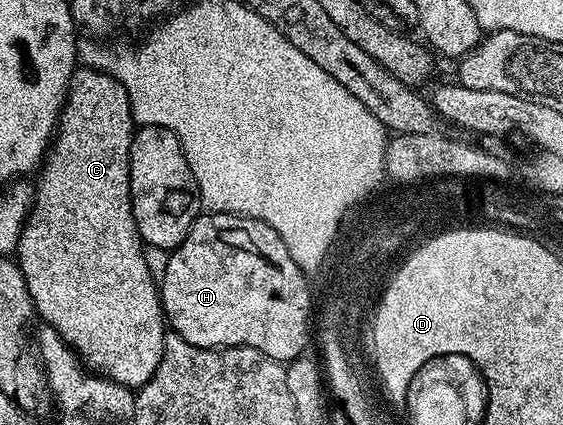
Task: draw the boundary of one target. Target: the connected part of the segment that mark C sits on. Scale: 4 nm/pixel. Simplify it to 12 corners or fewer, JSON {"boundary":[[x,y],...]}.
{"boundary":[[76,68],[17,264],[90,372],[137,391],[165,318],[136,123]]}

